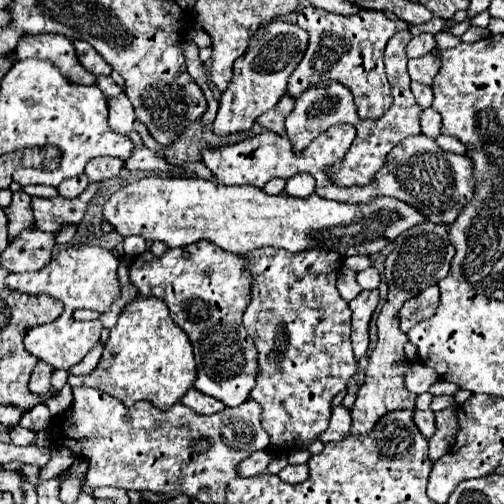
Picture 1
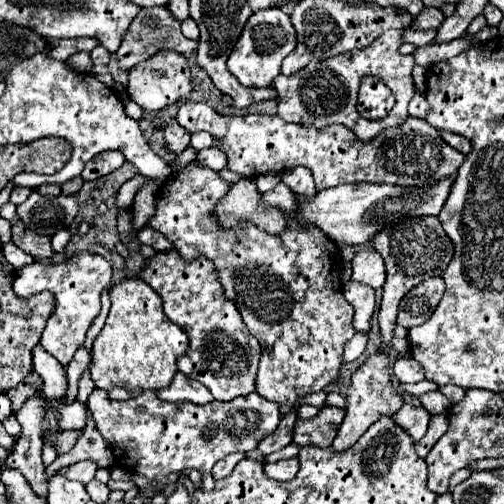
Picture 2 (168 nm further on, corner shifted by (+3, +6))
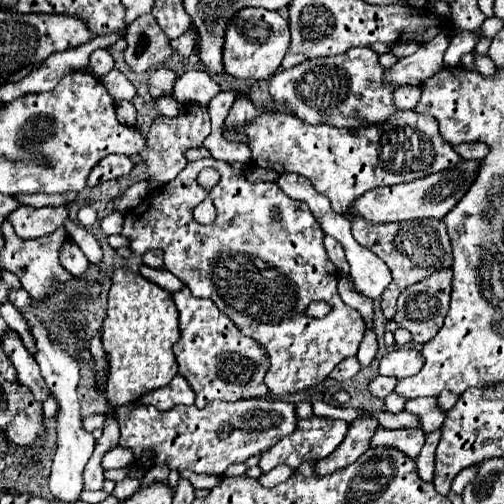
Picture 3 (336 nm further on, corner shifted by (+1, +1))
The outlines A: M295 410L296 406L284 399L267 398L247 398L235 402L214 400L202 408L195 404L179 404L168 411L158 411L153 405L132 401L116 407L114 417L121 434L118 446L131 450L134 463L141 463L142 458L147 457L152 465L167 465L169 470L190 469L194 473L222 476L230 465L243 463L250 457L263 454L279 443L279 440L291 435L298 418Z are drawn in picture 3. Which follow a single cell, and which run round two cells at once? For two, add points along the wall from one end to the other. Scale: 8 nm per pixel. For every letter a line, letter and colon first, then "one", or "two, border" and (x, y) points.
A: one

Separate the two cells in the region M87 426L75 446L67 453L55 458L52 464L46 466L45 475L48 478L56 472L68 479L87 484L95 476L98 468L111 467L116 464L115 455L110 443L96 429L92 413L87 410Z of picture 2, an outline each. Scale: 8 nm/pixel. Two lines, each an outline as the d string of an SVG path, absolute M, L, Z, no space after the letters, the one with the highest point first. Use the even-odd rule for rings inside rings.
M88 410L86 413L87 426L85 426L83 435L79 437L78 442L69 452L58 455L52 464L46 466L45 475L48 478L54 476L61 468L80 461L93 461L100 468L116 464L110 443L104 440L103 435L96 429L92 413Z
M80 461L76 464L61 468L58 473L65 475L68 479L74 479L75 481L87 484L95 476L95 472L100 466L93 461Z

